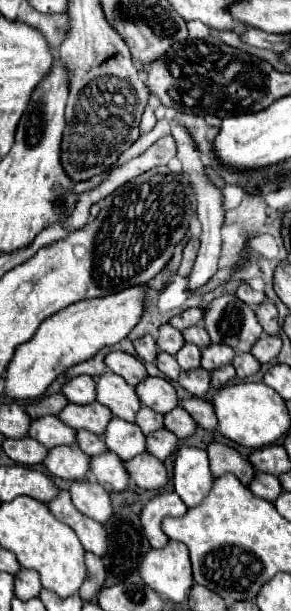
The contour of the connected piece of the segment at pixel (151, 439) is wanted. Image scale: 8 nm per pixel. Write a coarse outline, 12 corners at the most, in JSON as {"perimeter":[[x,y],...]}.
{"perimeter":[[167,429],[147,435],[147,451],[165,461],[179,439]]}

